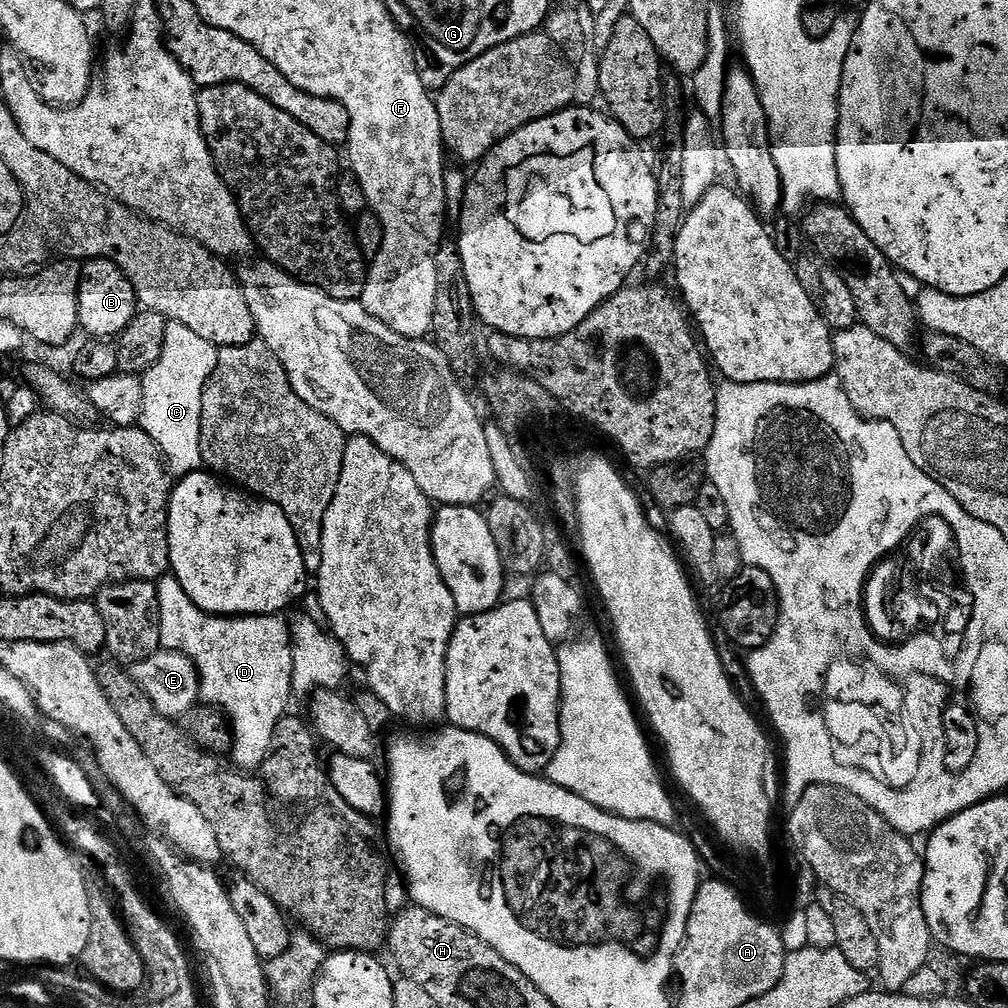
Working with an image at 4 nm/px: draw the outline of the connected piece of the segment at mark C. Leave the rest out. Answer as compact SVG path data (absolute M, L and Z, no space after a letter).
M167 321L164 345L158 356L160 360L152 370L155 386L154 389L149 389L148 397L144 399L143 415L137 419L136 424L144 433L148 433L154 438L161 453L167 458L169 467L177 473L180 471L180 474L199 471L202 466L200 462L202 460L202 424L206 406L205 392L212 376L214 375L214 380L220 368L217 361L219 358L221 360L222 356L221 353L219 356L217 352L220 352L217 345L192 328L186 327L183 321Z

